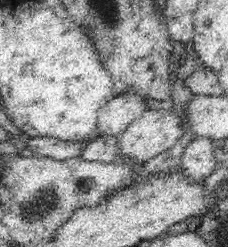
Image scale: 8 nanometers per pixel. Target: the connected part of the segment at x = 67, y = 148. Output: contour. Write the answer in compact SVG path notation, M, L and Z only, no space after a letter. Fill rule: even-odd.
M32 137L25 139L27 148L41 157L52 158L53 160L67 160L73 157L80 157L81 150L90 144L90 138L79 140L79 142L64 142L55 138Z

